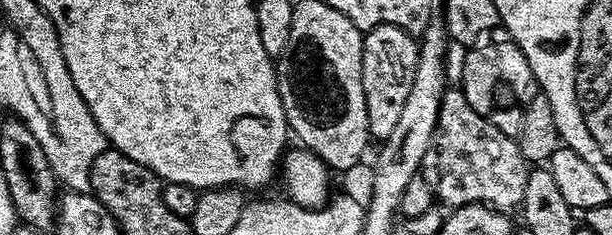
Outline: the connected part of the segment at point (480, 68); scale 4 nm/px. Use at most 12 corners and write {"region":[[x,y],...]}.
{"region":[[504,27],[479,33],[460,91],[492,116],[501,82],[514,104],[539,92],[523,49]]}

